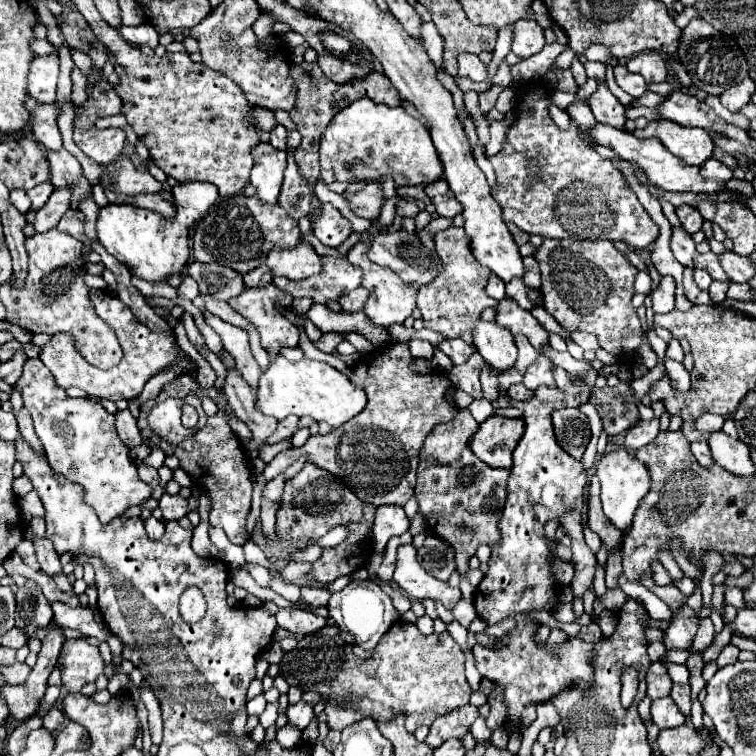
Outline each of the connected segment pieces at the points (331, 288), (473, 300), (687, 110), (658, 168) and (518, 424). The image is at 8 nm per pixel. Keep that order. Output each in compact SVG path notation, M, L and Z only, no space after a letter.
M322 257L322 271L312 275L310 279L292 281L274 277L274 285L286 291L292 297L310 297L314 303L326 305L328 301L338 301L350 289L360 287L362 283L362 269L352 265L346 257Z
M448 227L446 231L436 233L434 237L436 251L444 263L444 271L440 273L434 283L424 285L418 293L418 309L422 311L424 327L434 329L442 333L448 339L460 337L466 343L472 343L472 329L474 323L480 319L480 313L486 307L494 307L494 299L486 295L486 283L490 277L488 269L482 269L482 265L470 255L470 239L466 239L464 229Z
M674 91L666 97L664 103L656 107L662 119L674 121L684 127L702 127L708 133L726 135L732 139L738 139L742 143L748 141L748 133L736 125L730 125L722 117L718 117L704 101L698 101L694 95L684 91Z
M596 123L592 129L590 129L590 137L604 145L604 147L610 147L616 155L620 155L622 159L626 161L632 161L636 167L640 167L646 175L648 175L648 181L664 191L692 191L692 193L718 193L724 189L722 183L714 183L712 179L702 179L702 175L698 173L698 167L692 167L688 163L684 163L682 159L674 157L670 151L666 151L662 147L662 143L654 137L650 139L638 139L634 137L632 133L626 133L626 131L620 131L612 125L606 125L606 123Z
M492 415L488 417L472 439L472 451L490 467L512 467L512 451L522 437L522 419L506 419Z

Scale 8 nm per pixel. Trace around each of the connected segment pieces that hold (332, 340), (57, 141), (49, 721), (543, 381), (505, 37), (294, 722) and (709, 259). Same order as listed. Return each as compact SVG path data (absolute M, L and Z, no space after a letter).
M324 333L318 341L312 341L320 351L324 351L324 353L330 353L330 351L334 351L336 349L336 345L342 341L342 337L340 337L340 333Z
M26 99L24 107L30 111L30 125L32 125L34 139L50 151L60 151L62 149L62 137L60 137L58 125L56 125L54 105Z
M52 707L52 709L42 717L42 721L44 721L44 727L46 727L48 731L56 731L58 727L62 727L62 723L66 723L66 715L64 715L62 709Z
M540 357L538 363L530 365L528 371L524 373L524 385L528 389L538 389L540 385L546 385L546 387L556 387L554 383L554 377L552 377L552 361L548 357Z
M506 25L506 27L502 27L502 31L498 31L498 41L496 41L496 49L494 49L494 53L492 53L492 61L490 61L490 65L488 65L488 85L492 87L492 81L494 81L494 77L496 77L496 71L498 71L498 67L500 67L500 63L502 63L502 59L510 53L510 27L512 25Z
M298 701L296 705L288 707L286 715L288 715L288 725L292 725L296 729L306 729L308 723L312 721L312 717L314 717L314 709L312 709L312 705Z
M712 251L706 253L706 255L696 253L694 265L696 265L698 269L706 269L706 271L712 275L712 279L716 279L716 281L730 281L730 277L724 273L724 269L722 269L722 265L720 265L720 259L718 259Z

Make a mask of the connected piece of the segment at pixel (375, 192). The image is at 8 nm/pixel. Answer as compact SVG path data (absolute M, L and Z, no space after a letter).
M376 181L366 183L362 191L358 191L352 197L348 197L348 203L350 203L352 211L356 215L368 219L368 221L374 221L380 215L384 201L386 201L384 191L382 191L380 183L376 183Z

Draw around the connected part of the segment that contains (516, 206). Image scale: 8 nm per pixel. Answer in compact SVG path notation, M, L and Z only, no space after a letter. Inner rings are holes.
M542 81L536 83L524 83L518 87L516 95L516 121L508 131L508 145L498 155L490 157L496 171L496 195L494 199L502 207L504 221L512 221L518 229L530 233L530 235L542 235L542 237L554 237L554 239L608 239L608 241L624 241L630 247L648 247L656 241L660 229L650 219L646 209L640 205L636 193L624 179L624 175L612 167L608 159L602 159L588 143L584 143L578 137L578 125L572 121L570 129L562 131L556 127L556 123L548 115L550 105L550 91L542 87ZM526 157L536 157L542 163L542 179L536 183L530 183L526 177Z

